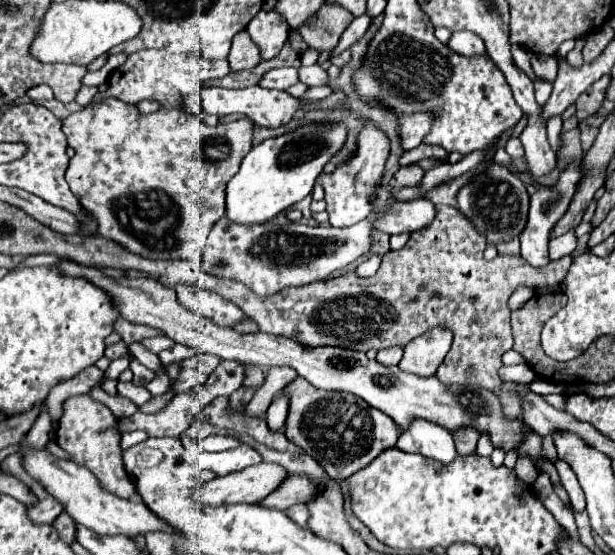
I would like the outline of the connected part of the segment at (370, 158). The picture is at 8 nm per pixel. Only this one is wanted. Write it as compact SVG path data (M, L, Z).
M365 124L359 136L359 150L355 158L339 164L333 174L321 174L321 184L325 188L325 202L327 202L327 214L329 214L331 226L345 228L367 218L367 214L371 212L371 206L369 206L369 202L373 200L371 194L381 186L379 182L383 176L387 156L389 156L389 140L385 138L385 134L371 124Z

